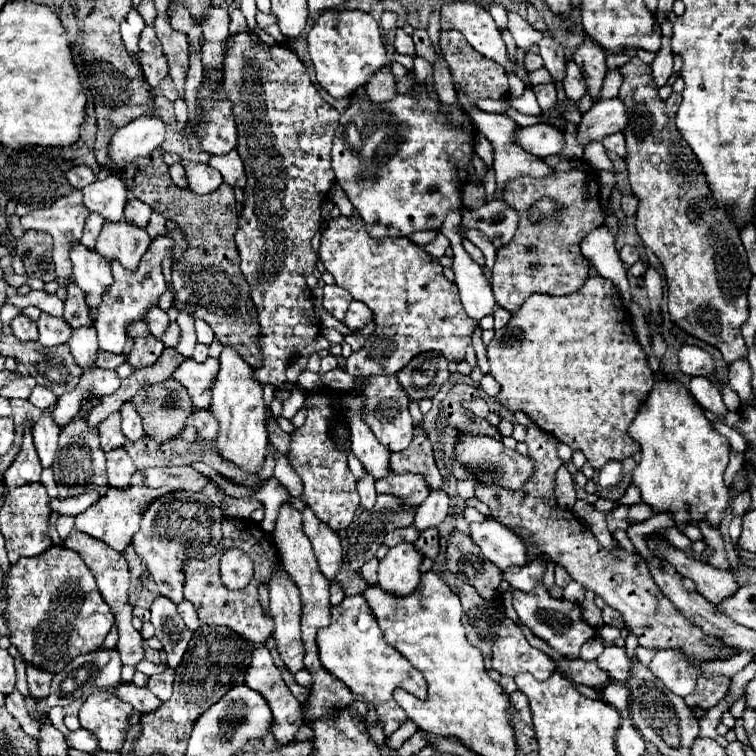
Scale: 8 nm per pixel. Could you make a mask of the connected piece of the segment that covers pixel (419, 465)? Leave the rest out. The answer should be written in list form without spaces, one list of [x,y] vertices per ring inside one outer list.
[[[417,434],[407,450],[391,454],[391,468],[393,472],[417,472],[425,478],[431,478],[429,490],[437,490],[443,486],[443,478],[433,460],[431,442],[423,434]]]

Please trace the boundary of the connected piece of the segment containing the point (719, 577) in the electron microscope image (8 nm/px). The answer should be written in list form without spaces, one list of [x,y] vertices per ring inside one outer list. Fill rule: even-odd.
[[[667,542],[659,544],[659,552],[665,556],[669,564],[675,566],[675,570],[681,576],[691,578],[697,584],[697,594],[701,594],[711,604],[719,604],[721,600],[727,600],[739,588],[739,584],[735,582],[729,570],[717,570],[701,560],[691,560],[685,556],[683,550],[677,550]]]

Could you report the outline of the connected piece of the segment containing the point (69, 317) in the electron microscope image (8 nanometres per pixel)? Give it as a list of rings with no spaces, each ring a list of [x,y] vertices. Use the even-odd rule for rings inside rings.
[[[73,282],[67,288],[67,302],[65,302],[63,320],[69,322],[69,326],[73,326],[73,328],[81,328],[81,326],[91,326],[93,324],[89,308],[85,304],[85,294]]]

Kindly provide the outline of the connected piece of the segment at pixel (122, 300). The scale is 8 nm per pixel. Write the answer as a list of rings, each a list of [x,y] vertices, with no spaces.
[[[159,236],[151,242],[149,250],[143,254],[143,260],[139,262],[139,268],[135,272],[125,270],[121,264],[113,262],[111,270],[113,270],[113,278],[115,284],[109,292],[105,292],[103,296],[103,304],[99,306],[97,314],[95,314],[95,330],[99,334],[99,350],[103,352],[111,352],[111,354],[121,354],[123,346],[125,346],[125,324],[133,322],[133,320],[143,320],[145,312],[153,306],[157,306],[161,294],[167,288],[167,282],[163,278],[163,270],[161,270],[161,262],[165,258],[165,252],[173,246],[173,240],[167,236]]]

